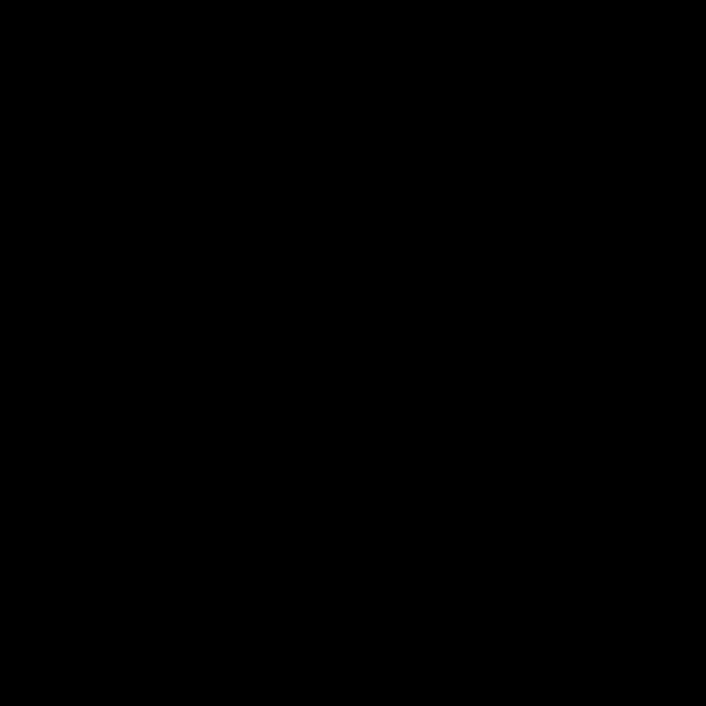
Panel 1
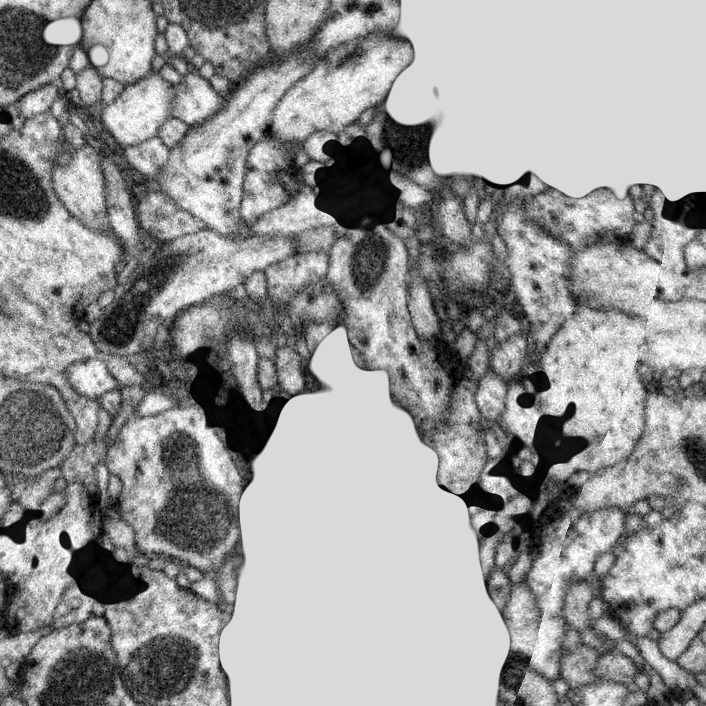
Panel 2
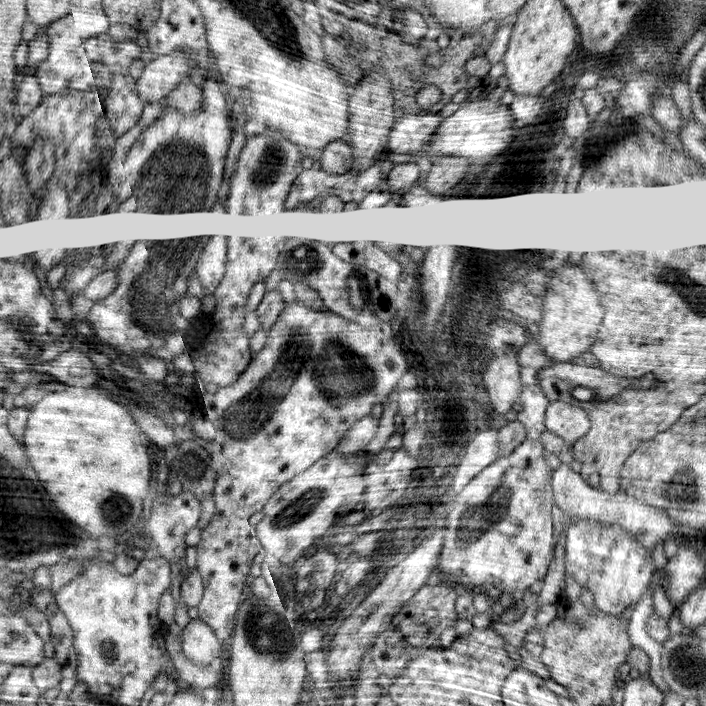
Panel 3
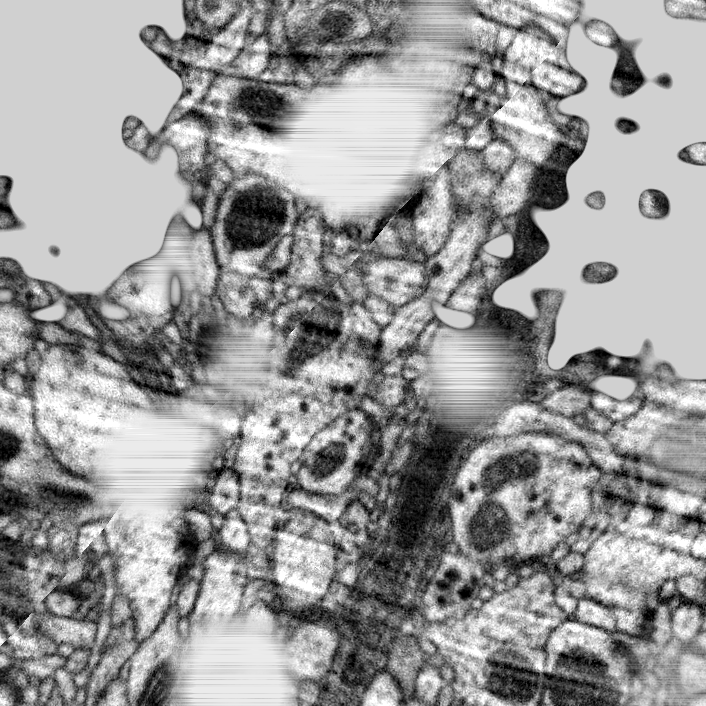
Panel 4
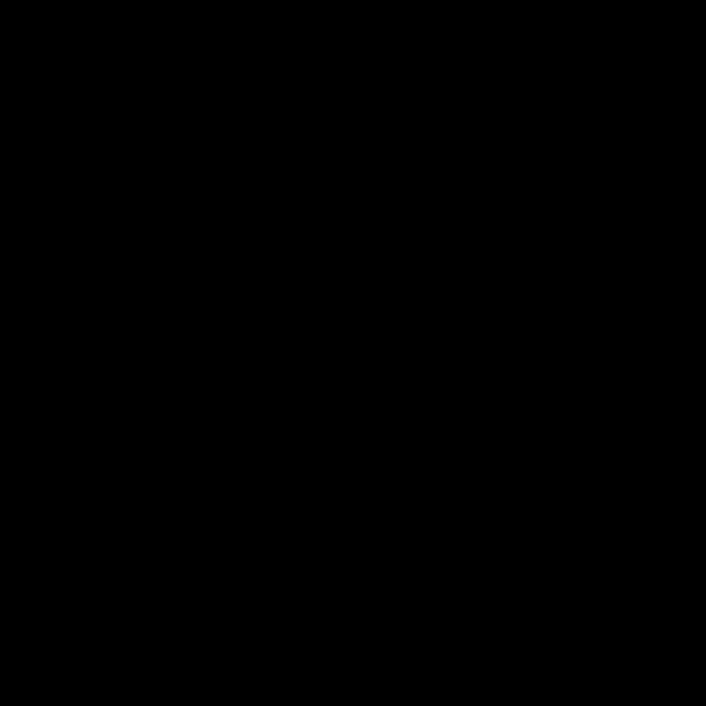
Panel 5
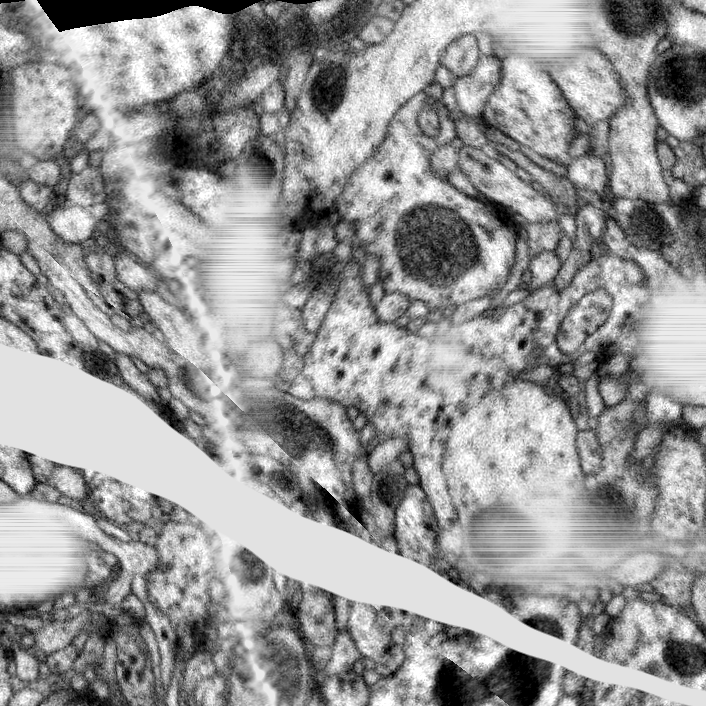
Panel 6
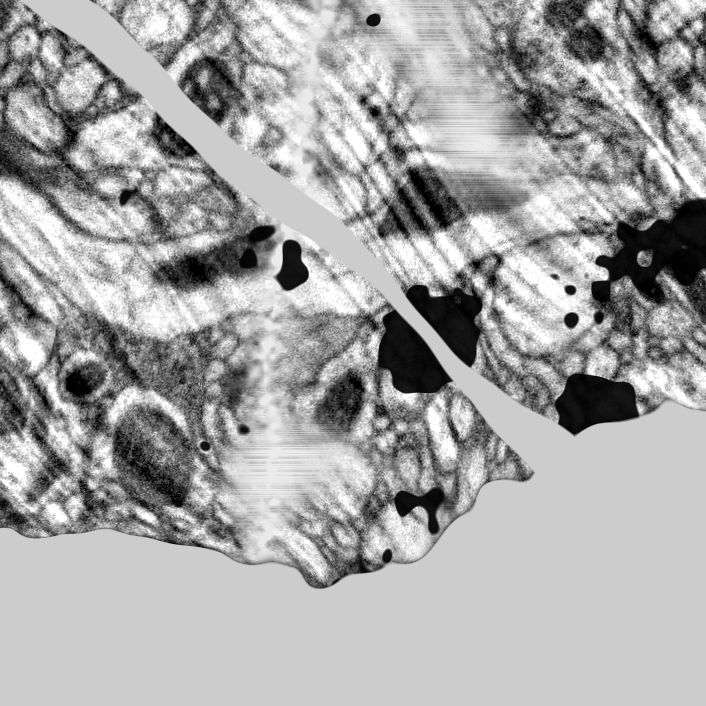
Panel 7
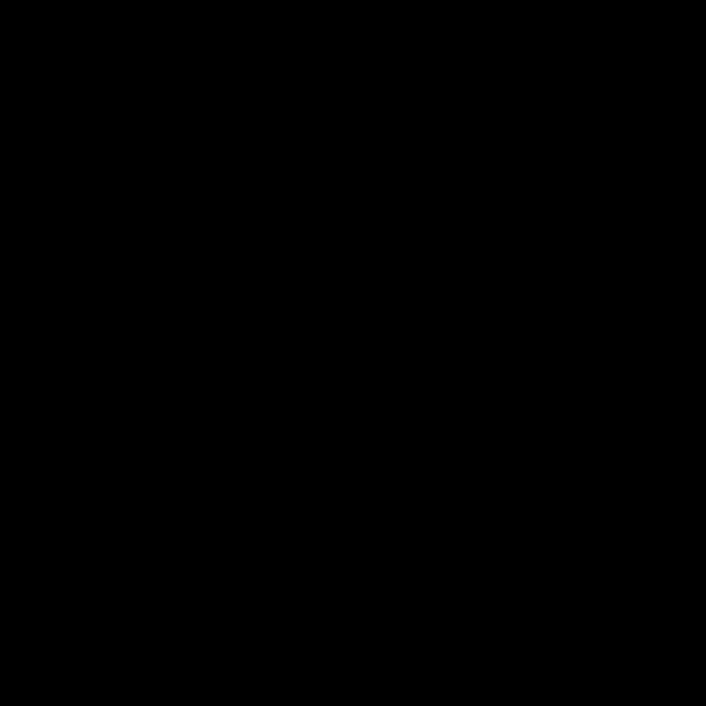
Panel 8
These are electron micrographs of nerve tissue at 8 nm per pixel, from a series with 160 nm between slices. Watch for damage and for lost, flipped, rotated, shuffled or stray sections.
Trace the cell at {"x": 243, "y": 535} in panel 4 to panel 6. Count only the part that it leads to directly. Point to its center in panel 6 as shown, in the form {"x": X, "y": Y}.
{"x": 345, "y": 695}

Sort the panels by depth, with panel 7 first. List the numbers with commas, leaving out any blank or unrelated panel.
7, 2, 4, 3, 6

